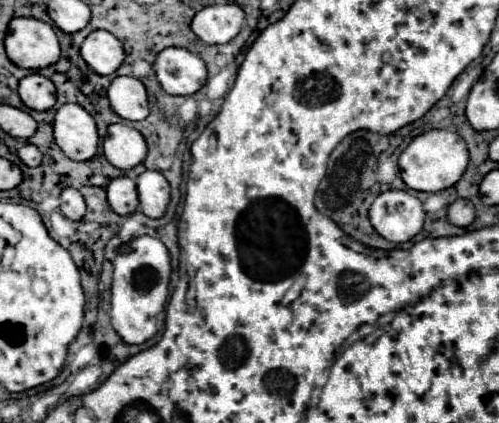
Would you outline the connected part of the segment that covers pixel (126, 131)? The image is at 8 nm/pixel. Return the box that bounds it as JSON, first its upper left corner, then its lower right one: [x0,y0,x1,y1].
[104,123,146,169]

